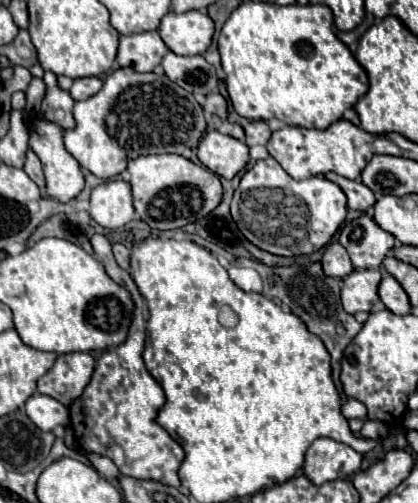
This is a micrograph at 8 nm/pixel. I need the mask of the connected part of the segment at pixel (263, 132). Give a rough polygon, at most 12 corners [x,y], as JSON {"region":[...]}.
{"region":[[264,121],[244,123],[246,145],[266,145],[272,131]]}

